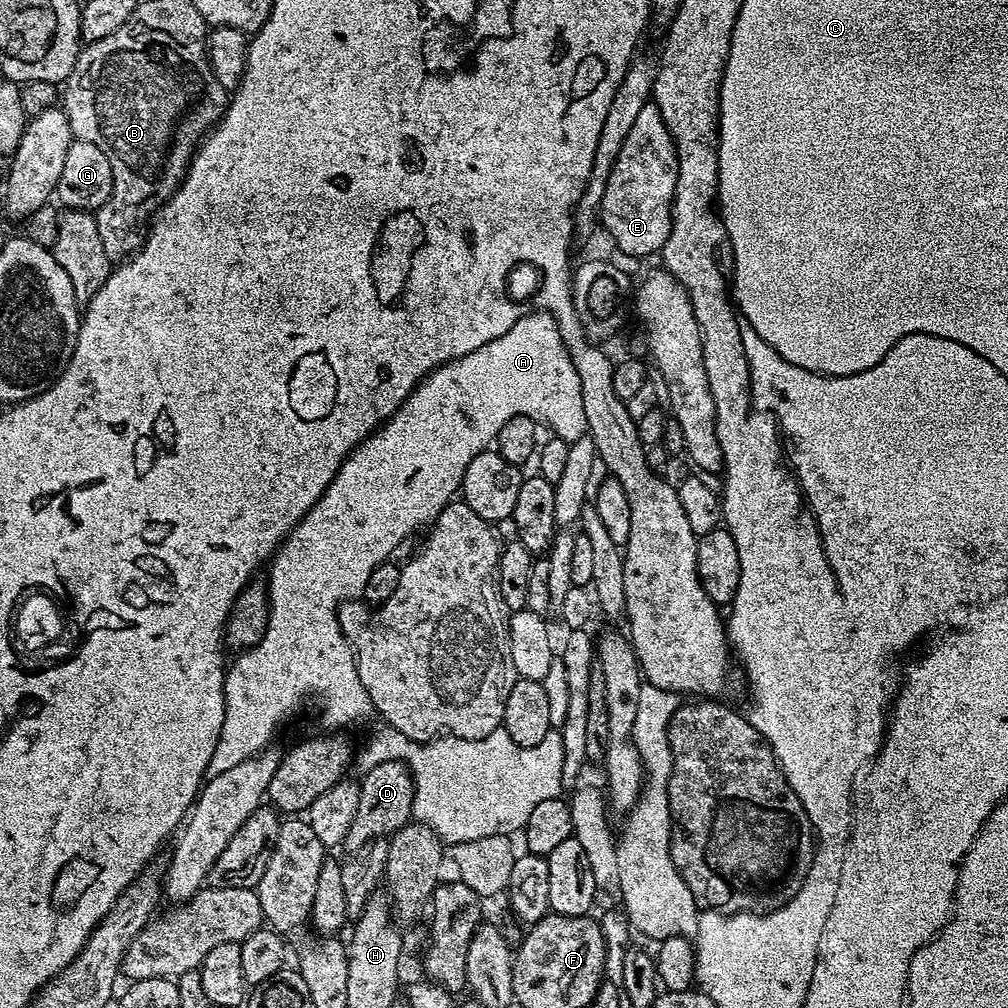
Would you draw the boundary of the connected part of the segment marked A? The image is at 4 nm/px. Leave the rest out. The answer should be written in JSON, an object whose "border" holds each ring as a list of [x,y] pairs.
{"border":[[[532,310],[529,316],[528,313],[521,315],[520,320],[514,322],[514,326],[510,326],[510,330],[506,330],[506,334],[502,334],[500,338],[494,338],[492,342],[486,342],[484,346],[478,346],[470,354],[466,354],[457,360],[450,360],[447,364],[442,365],[441,368],[436,368],[433,372],[428,373],[417,384],[412,393],[404,399],[400,409],[390,419],[385,420],[383,425],[377,428],[371,436],[367,436],[354,451],[348,454],[342,462],[338,474],[330,481],[328,489],[322,494],[322,498],[318,498],[315,506],[292,527],[292,531],[282,541],[280,547],[276,550],[276,555],[270,561],[272,573],[269,574],[268,580],[266,579],[268,629],[262,634],[262,638],[255,646],[241,651],[237,655],[240,657],[237,658],[236,665],[233,668],[231,665],[224,674],[224,721],[222,722],[222,734],[218,738],[218,746],[216,747],[217,757],[232,756],[228,758],[245,760],[264,751],[265,748],[273,743],[272,735],[283,726],[284,720],[291,718],[304,700],[316,700],[317,706],[320,707],[320,720],[328,727],[325,728],[328,730],[340,730],[343,729],[340,728],[343,724],[352,724],[355,720],[362,719],[363,716],[373,715],[374,709],[370,702],[370,694],[366,694],[366,686],[362,686],[362,682],[358,678],[356,660],[352,657],[352,645],[348,643],[348,639],[344,636],[344,631],[340,628],[338,613],[345,602],[352,602],[357,598],[363,597],[366,590],[366,581],[370,579],[372,571],[379,564],[385,563],[391,557],[388,555],[407,536],[414,535],[423,524],[425,526],[431,525],[435,521],[436,515],[447,504],[452,503],[454,497],[461,491],[464,475],[466,474],[466,466],[470,466],[470,462],[474,462],[476,455],[485,451],[495,441],[497,434],[502,430],[502,426],[506,426],[506,422],[510,422],[510,418],[515,416],[525,416],[536,421],[537,425],[540,426],[549,424],[552,427],[552,430],[550,430],[552,436],[557,436],[569,442],[581,439],[588,431],[578,370],[574,366],[572,357],[568,355],[564,339],[560,336],[558,322],[549,312],[543,310]]]}

